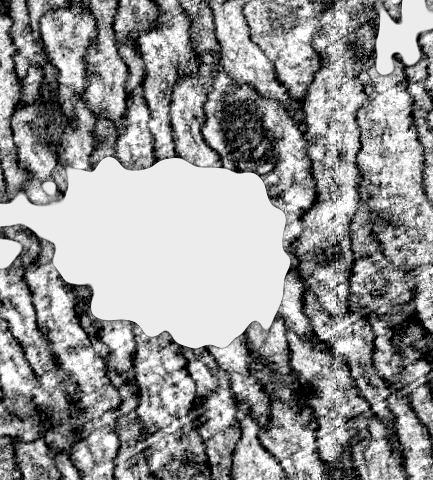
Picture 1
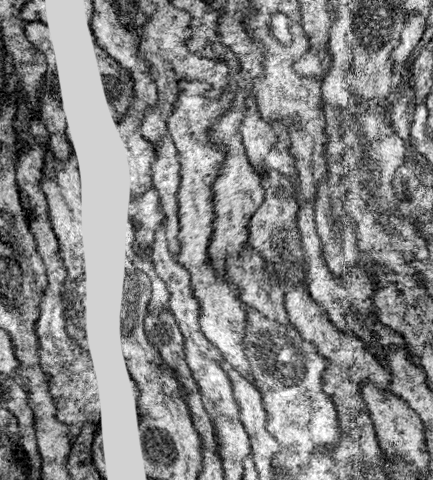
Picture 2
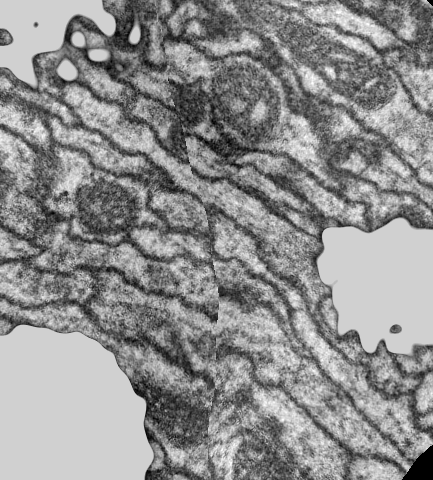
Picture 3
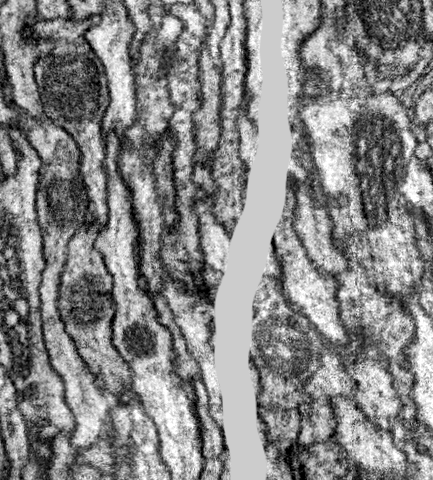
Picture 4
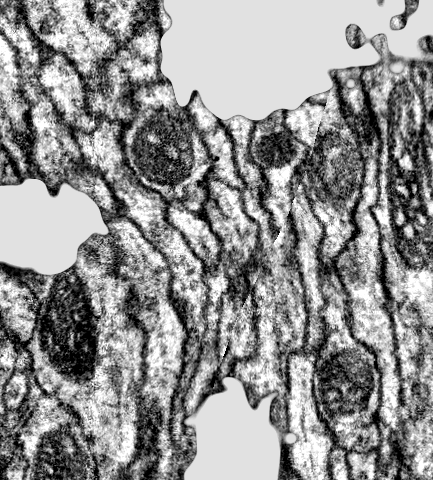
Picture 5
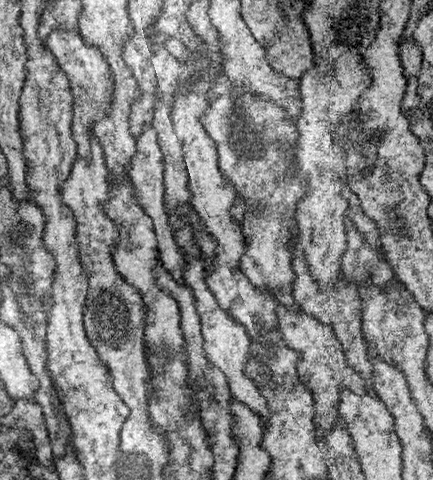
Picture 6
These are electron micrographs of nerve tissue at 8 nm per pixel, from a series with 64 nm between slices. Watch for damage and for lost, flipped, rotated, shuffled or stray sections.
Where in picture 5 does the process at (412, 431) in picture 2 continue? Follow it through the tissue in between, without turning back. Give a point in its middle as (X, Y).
(66, 89)

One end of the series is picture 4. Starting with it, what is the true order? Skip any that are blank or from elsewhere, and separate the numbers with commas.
4, 5, 3, 2, 6, 1

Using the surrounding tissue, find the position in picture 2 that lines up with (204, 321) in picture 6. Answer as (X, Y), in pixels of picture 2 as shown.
(197, 302)

